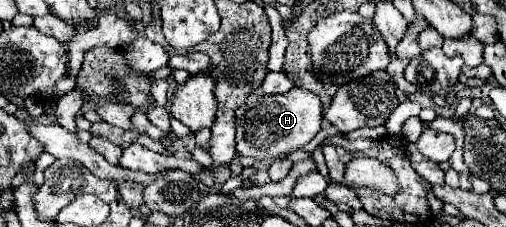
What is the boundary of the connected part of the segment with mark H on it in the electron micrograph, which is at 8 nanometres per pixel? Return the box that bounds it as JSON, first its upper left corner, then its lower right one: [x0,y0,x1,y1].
[235,88,321,162]

